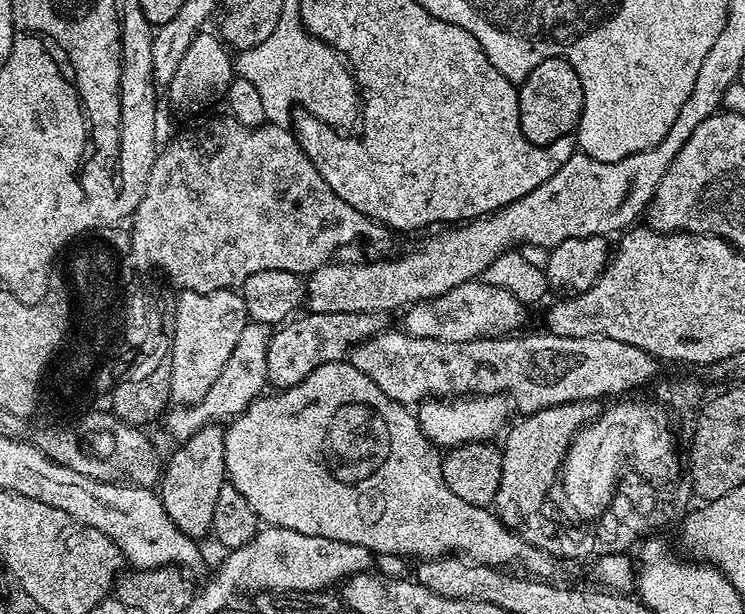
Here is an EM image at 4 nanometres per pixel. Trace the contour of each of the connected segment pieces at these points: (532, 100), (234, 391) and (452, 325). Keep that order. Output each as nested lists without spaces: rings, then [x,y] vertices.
[[[560,56],[544,59],[521,81],[517,92],[520,129],[536,147],[549,147],[558,138],[573,133],[579,127],[584,109],[582,82],[568,60]]]
[[[250,322],[244,327],[242,334],[238,334],[238,343],[235,344],[230,358],[226,358],[226,366],[222,366],[222,374],[218,374],[214,386],[206,390],[206,398],[202,398],[196,404],[173,407],[167,413],[168,432],[176,442],[190,439],[202,426],[243,415],[251,404],[262,396],[265,391],[263,388],[269,387],[266,374],[266,350],[272,334],[273,329],[269,325]]]
[[[477,278],[468,280],[462,286],[454,286],[454,290],[446,290],[446,294],[411,305],[403,313],[402,328],[409,336],[434,338],[442,342],[486,340],[519,333],[523,329],[520,327],[524,324],[524,312],[526,306],[518,302],[514,294]]]

